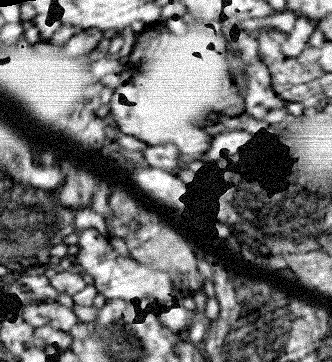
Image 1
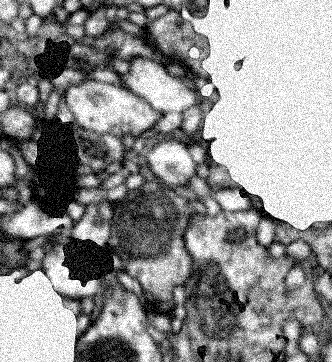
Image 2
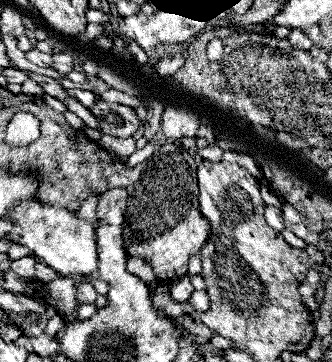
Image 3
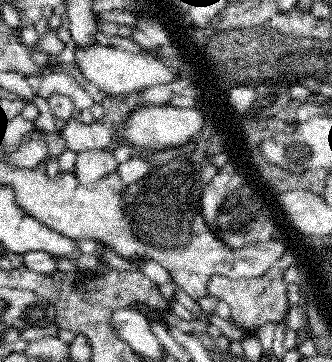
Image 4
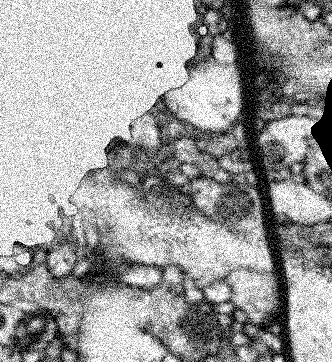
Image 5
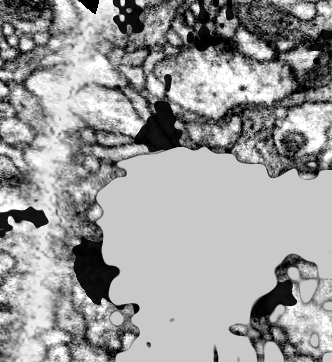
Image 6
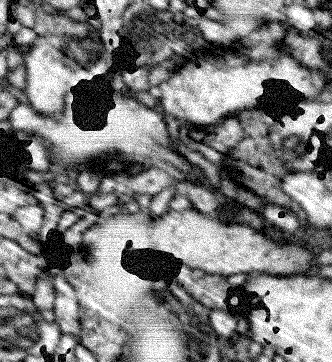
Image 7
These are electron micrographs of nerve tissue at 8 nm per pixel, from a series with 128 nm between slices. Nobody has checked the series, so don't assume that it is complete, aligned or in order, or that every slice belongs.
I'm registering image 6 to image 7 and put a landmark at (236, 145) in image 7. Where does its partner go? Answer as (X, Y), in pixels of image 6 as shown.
(239, 138)

